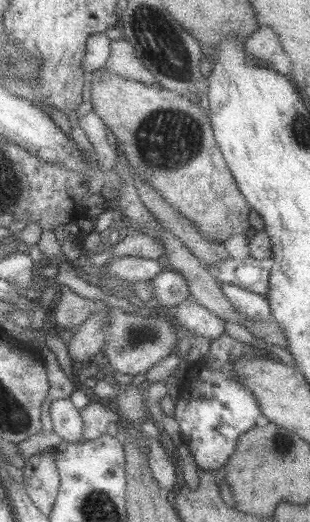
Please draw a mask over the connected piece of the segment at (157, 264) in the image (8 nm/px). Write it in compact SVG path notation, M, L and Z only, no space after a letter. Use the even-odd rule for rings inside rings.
M115 256L105 269L120 281L133 284L135 281L153 280L164 269L164 265L162 260L144 259L142 256Z

